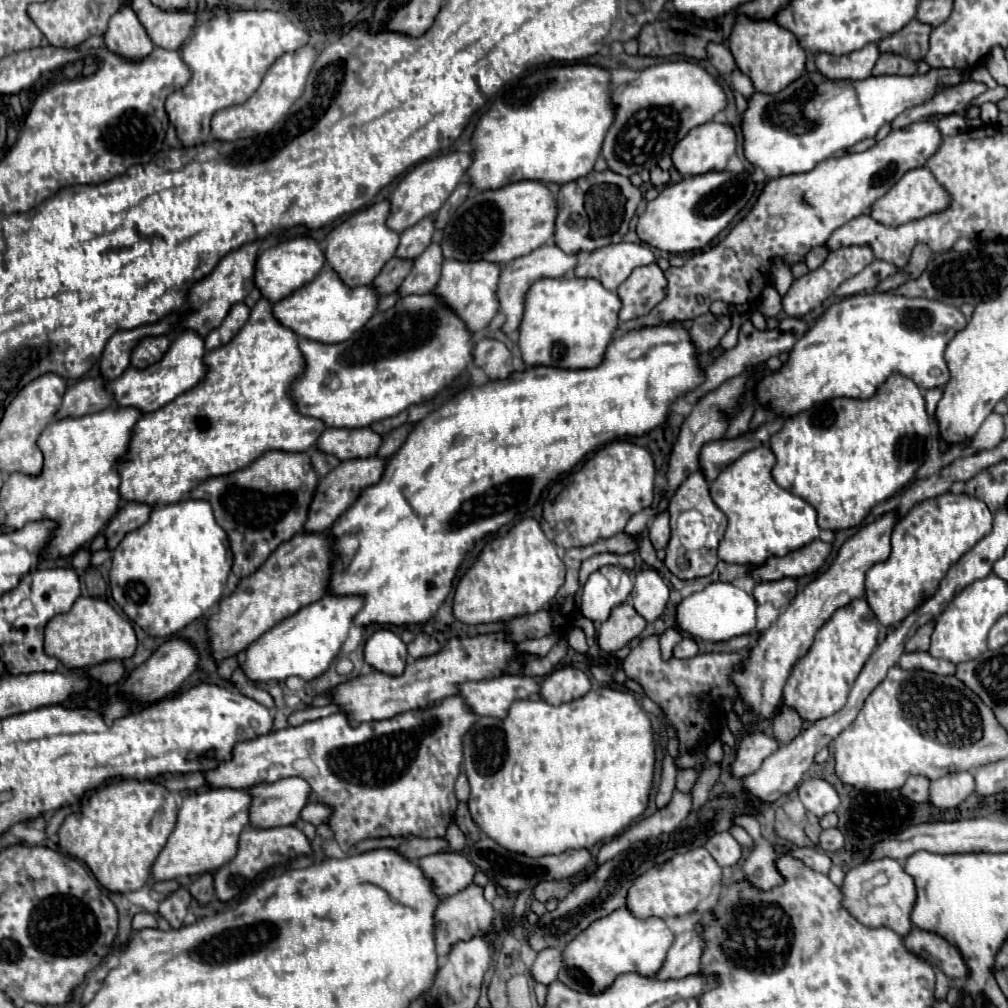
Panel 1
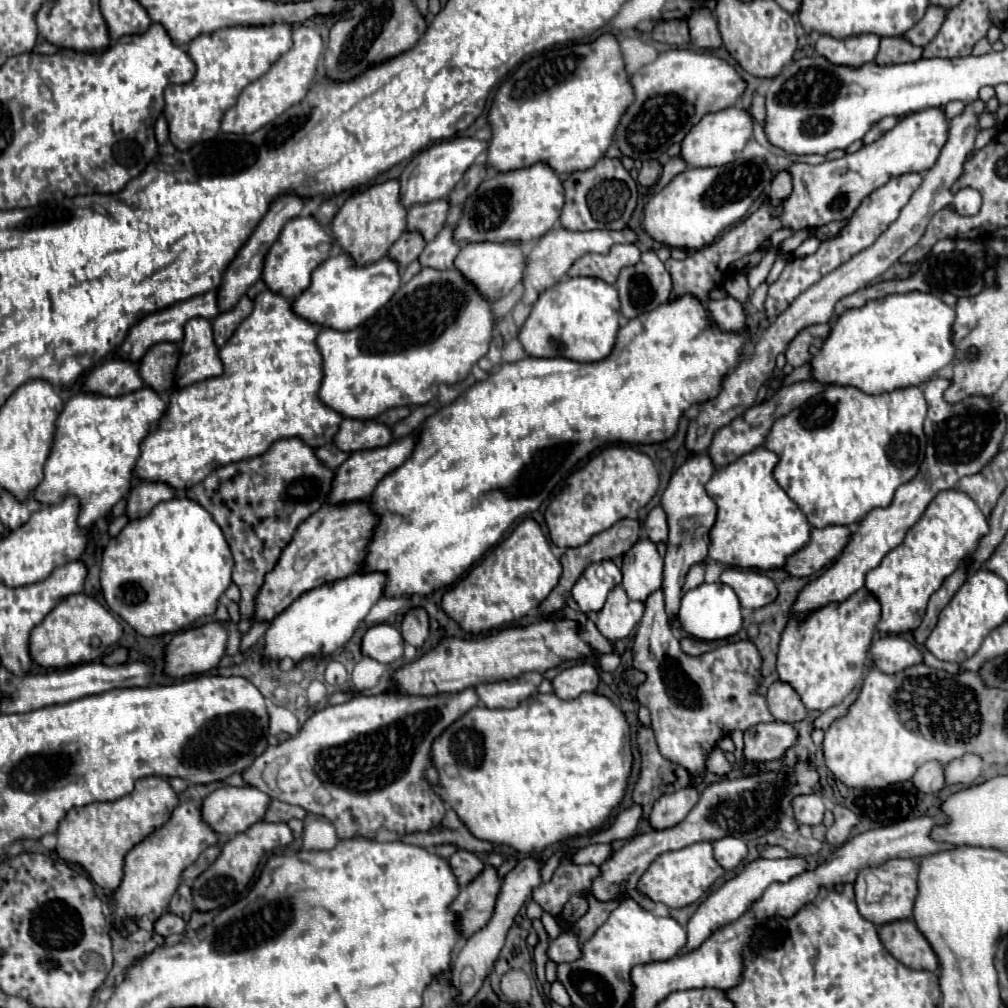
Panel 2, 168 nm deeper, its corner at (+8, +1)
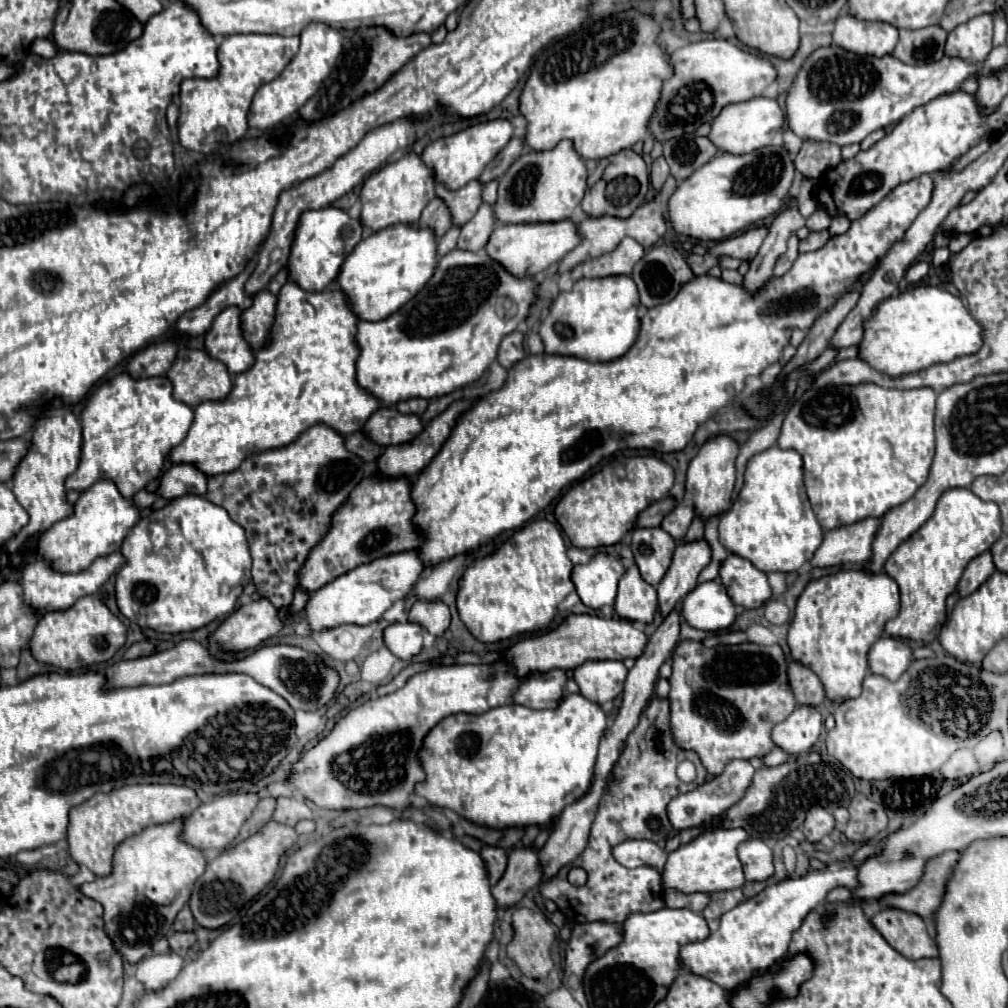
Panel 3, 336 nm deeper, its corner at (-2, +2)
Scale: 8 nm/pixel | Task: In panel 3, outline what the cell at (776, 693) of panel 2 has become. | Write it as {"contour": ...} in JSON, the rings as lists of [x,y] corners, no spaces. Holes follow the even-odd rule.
{"contour":[[[792,661],[788,665],[788,681],[798,705],[822,705],[824,701],[824,687],[816,673],[806,669],[802,663]]]}

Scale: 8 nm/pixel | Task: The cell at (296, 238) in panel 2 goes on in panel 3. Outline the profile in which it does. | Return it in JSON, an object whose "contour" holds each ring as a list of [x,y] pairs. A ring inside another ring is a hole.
{"contour":[[[324,207],[318,211],[306,211],[300,215],[294,243],[288,259],[288,275],[292,281],[298,281],[306,291],[322,291],[326,289],[338,275],[342,261],[362,239],[364,227],[358,219],[348,217],[346,211],[336,207]]]}

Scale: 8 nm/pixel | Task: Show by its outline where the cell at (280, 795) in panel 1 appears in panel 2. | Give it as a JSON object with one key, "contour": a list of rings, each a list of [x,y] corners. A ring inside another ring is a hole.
{"contour":[[[222,786],[204,798],[202,820],[218,836],[232,836],[260,822],[268,802],[270,796],[258,788]]]}

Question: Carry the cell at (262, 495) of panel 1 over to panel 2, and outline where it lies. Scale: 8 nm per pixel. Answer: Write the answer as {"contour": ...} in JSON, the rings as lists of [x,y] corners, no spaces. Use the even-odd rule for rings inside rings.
{"contour":[[[282,438],[276,440],[262,456],[220,466],[220,470],[214,470],[204,482],[186,490],[188,498],[200,502],[200,506],[204,506],[216,522],[220,522],[234,554],[236,570],[232,578],[242,594],[242,616],[236,624],[236,632],[230,632],[228,638],[230,656],[238,652],[242,636],[248,634],[254,624],[254,598],[264,584],[264,576],[274,570],[280,552],[290,544],[298,524],[328,502],[334,476],[334,470],[324,466],[316,458],[314,448],[306,442],[300,438]]]}

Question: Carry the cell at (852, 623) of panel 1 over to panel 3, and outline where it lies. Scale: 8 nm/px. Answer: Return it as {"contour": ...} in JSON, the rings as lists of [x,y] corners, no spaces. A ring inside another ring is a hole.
{"contour":[[[852,569],[810,581],[798,599],[790,623],[790,655],[794,661],[802,661],[802,665],[810,665],[818,673],[828,699],[838,703],[854,699],[862,693],[862,681],[868,673],[868,651],[882,635],[884,623],[896,617],[898,609],[898,585],[884,571],[868,573],[864,569]]]}

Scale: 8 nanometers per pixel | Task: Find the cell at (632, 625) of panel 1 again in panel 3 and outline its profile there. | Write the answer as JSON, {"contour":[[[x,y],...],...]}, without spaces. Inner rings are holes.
{"contour":[[[630,567],[618,583],[618,595],[614,603],[616,615],[634,623],[648,625],[654,619],[656,605],[656,587],[642,581],[638,569]]]}

